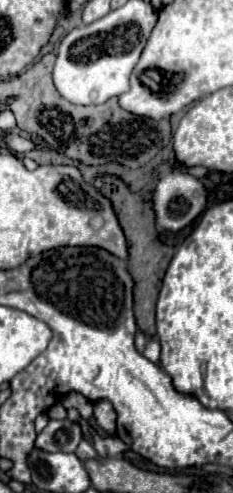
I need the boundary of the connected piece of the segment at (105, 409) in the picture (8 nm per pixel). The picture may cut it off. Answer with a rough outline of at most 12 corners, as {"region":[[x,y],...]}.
{"region":[[109,401],[95,403],[95,419],[107,433],[115,431],[115,409]]}

